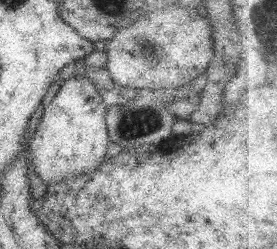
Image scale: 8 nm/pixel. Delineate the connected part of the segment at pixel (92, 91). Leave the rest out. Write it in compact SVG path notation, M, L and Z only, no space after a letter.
M75 76L63 81L27 145L31 149L35 171L45 185L92 173L99 167L110 145L106 110L100 91L91 78Z

